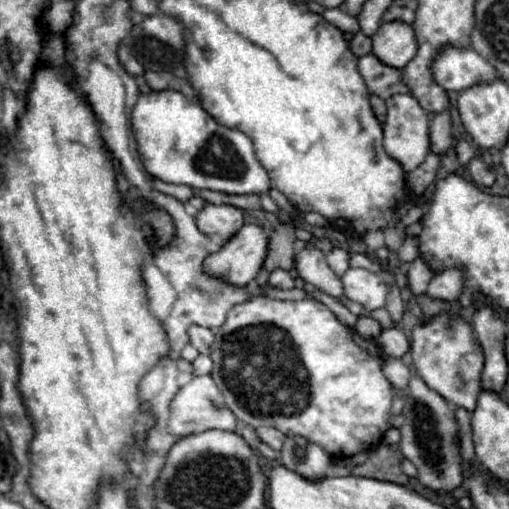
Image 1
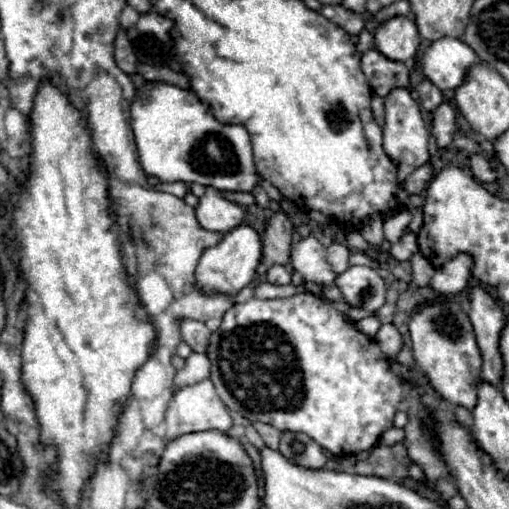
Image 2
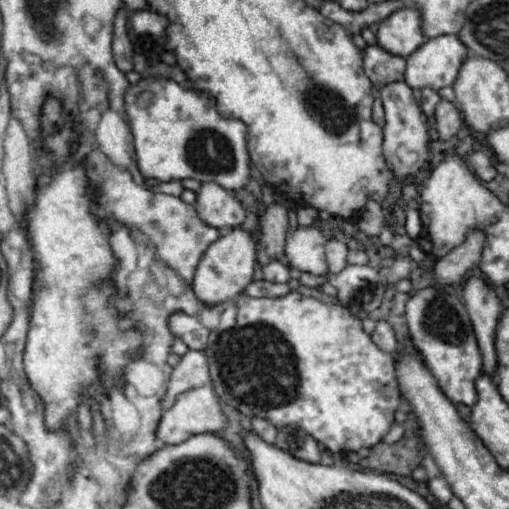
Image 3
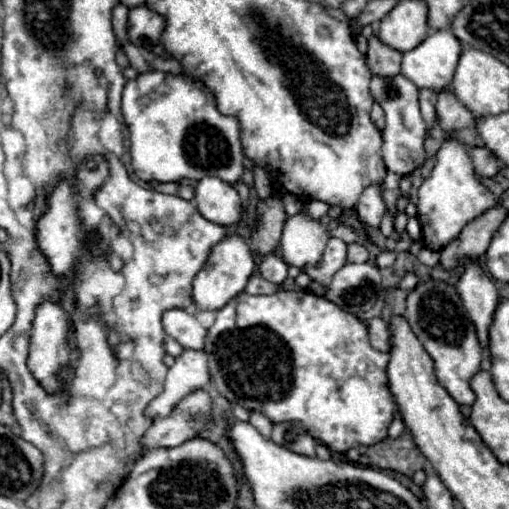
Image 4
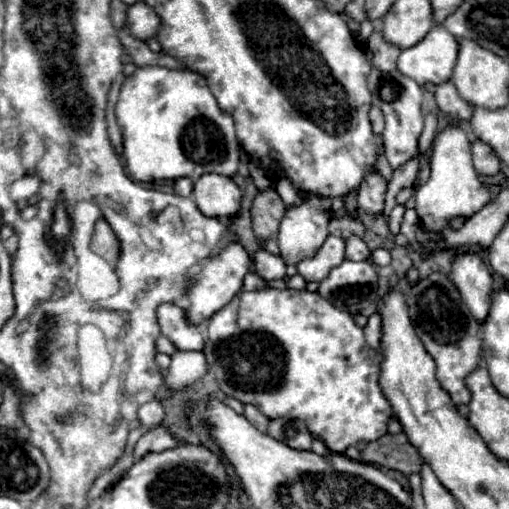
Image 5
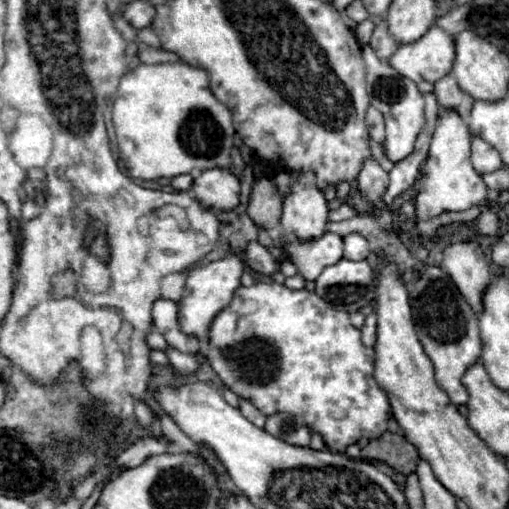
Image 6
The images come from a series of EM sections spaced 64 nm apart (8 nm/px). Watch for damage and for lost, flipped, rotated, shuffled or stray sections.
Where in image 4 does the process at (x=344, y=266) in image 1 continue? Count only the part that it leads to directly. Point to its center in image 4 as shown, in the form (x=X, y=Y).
(x=335, y=255)

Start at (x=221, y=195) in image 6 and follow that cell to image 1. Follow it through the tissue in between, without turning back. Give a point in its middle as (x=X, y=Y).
(x=213, y=220)

